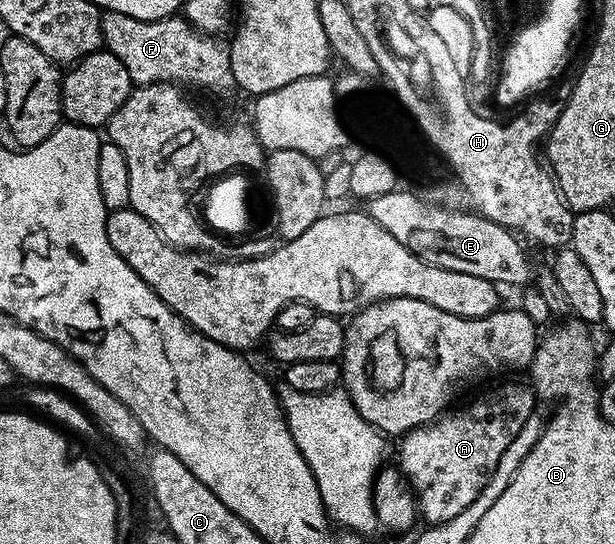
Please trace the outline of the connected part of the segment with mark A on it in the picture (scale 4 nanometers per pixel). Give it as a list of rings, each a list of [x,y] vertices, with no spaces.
[[[507,382],[504,386],[495,386],[492,390],[485,391],[480,398],[473,399],[468,406],[463,406],[460,410],[448,409],[435,421],[402,435],[400,442],[403,443],[399,446],[397,466],[403,477],[407,479],[408,486],[415,493],[417,510],[422,521],[424,518],[424,523],[445,522],[457,516],[457,512],[465,512],[465,508],[473,504],[477,492],[485,488],[485,480],[493,476],[493,468],[497,468],[497,460],[501,460],[513,436],[521,432],[521,424],[525,424],[525,420],[529,420],[529,416],[536,413],[535,402],[537,403],[537,394],[530,385],[522,386],[519,382]]]

